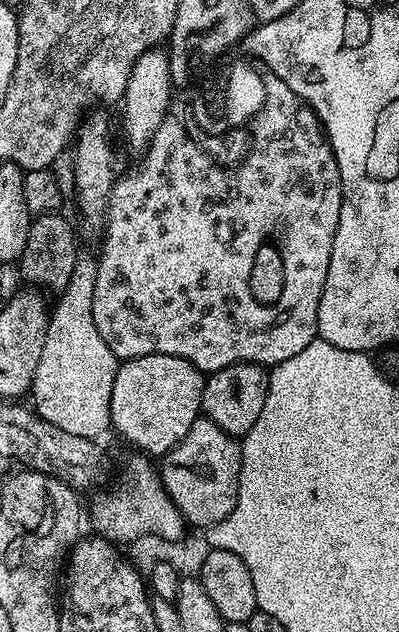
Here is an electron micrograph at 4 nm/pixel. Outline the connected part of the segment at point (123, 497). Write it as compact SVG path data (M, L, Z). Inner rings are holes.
M134 455L126 465L118 486L111 497L103 501L94 501L90 505L90 521L95 525L97 532L112 543L129 541L135 543L142 535L156 535L165 543L182 541L188 533L188 522L176 503L170 501L162 485L159 470L149 465L151 462L145 456Z

